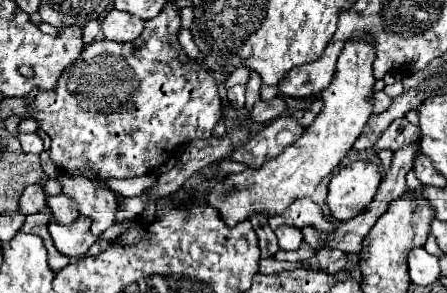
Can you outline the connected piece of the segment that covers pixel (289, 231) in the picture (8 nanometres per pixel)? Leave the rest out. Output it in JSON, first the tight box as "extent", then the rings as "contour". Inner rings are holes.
{"extent":[276,225,302,251],"contour":[[[282,225],[276,229],[276,237],[278,237],[280,249],[284,249],[284,251],[296,251],[302,243],[302,231],[298,227]]]}

